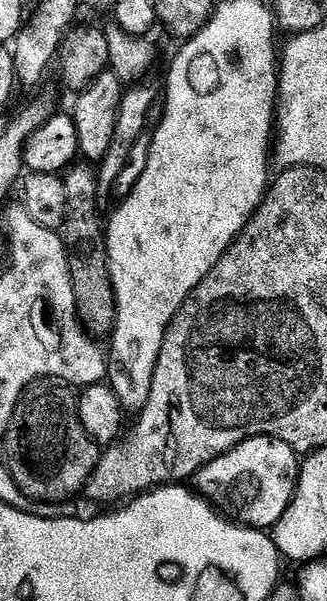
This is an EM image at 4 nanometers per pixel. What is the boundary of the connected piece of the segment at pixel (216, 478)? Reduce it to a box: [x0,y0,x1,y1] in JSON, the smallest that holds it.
[193,438,300,532]

